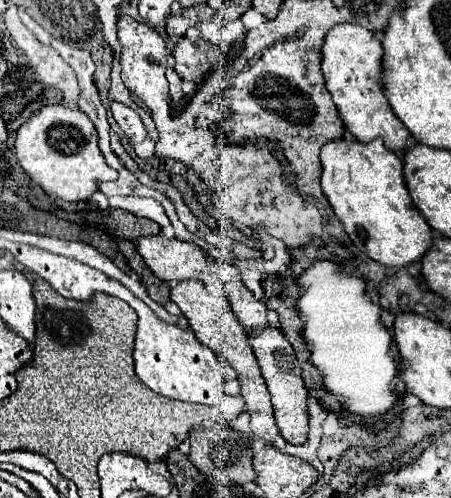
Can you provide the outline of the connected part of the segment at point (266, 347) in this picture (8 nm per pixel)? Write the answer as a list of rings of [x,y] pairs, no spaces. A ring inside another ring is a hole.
[[[267,327],[259,331],[249,333],[249,343],[255,351],[255,357],[261,367],[261,375],[269,387],[271,393],[271,403],[275,411],[275,421],[281,431],[281,437],[293,445],[303,445],[307,441],[307,389],[301,377],[301,367],[297,363],[295,351],[289,345],[289,341],[283,337],[279,329]]]

